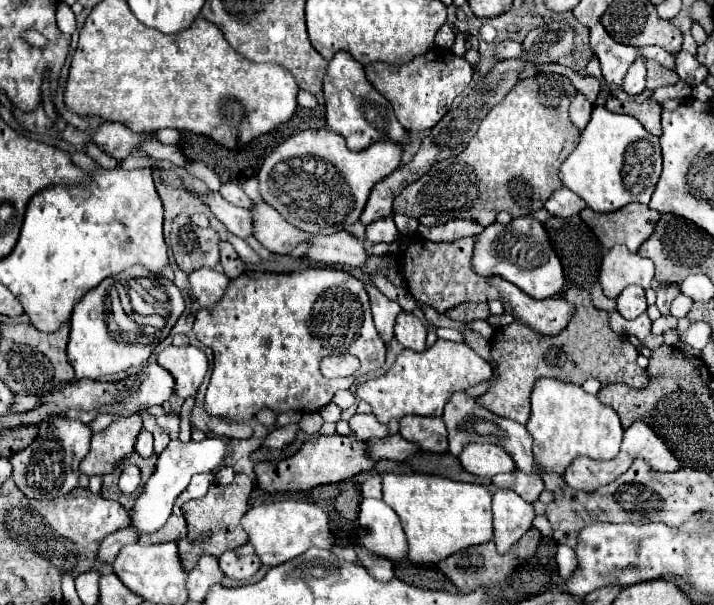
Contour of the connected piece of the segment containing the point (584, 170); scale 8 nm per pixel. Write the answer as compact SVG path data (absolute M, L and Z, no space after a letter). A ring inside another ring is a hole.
M595 106L587 128L581 132L577 148L559 168L563 186L579 194L595 212L615 212L631 202L649 204L661 174L659 138L649 134L639 120L613 114L605 106Z

